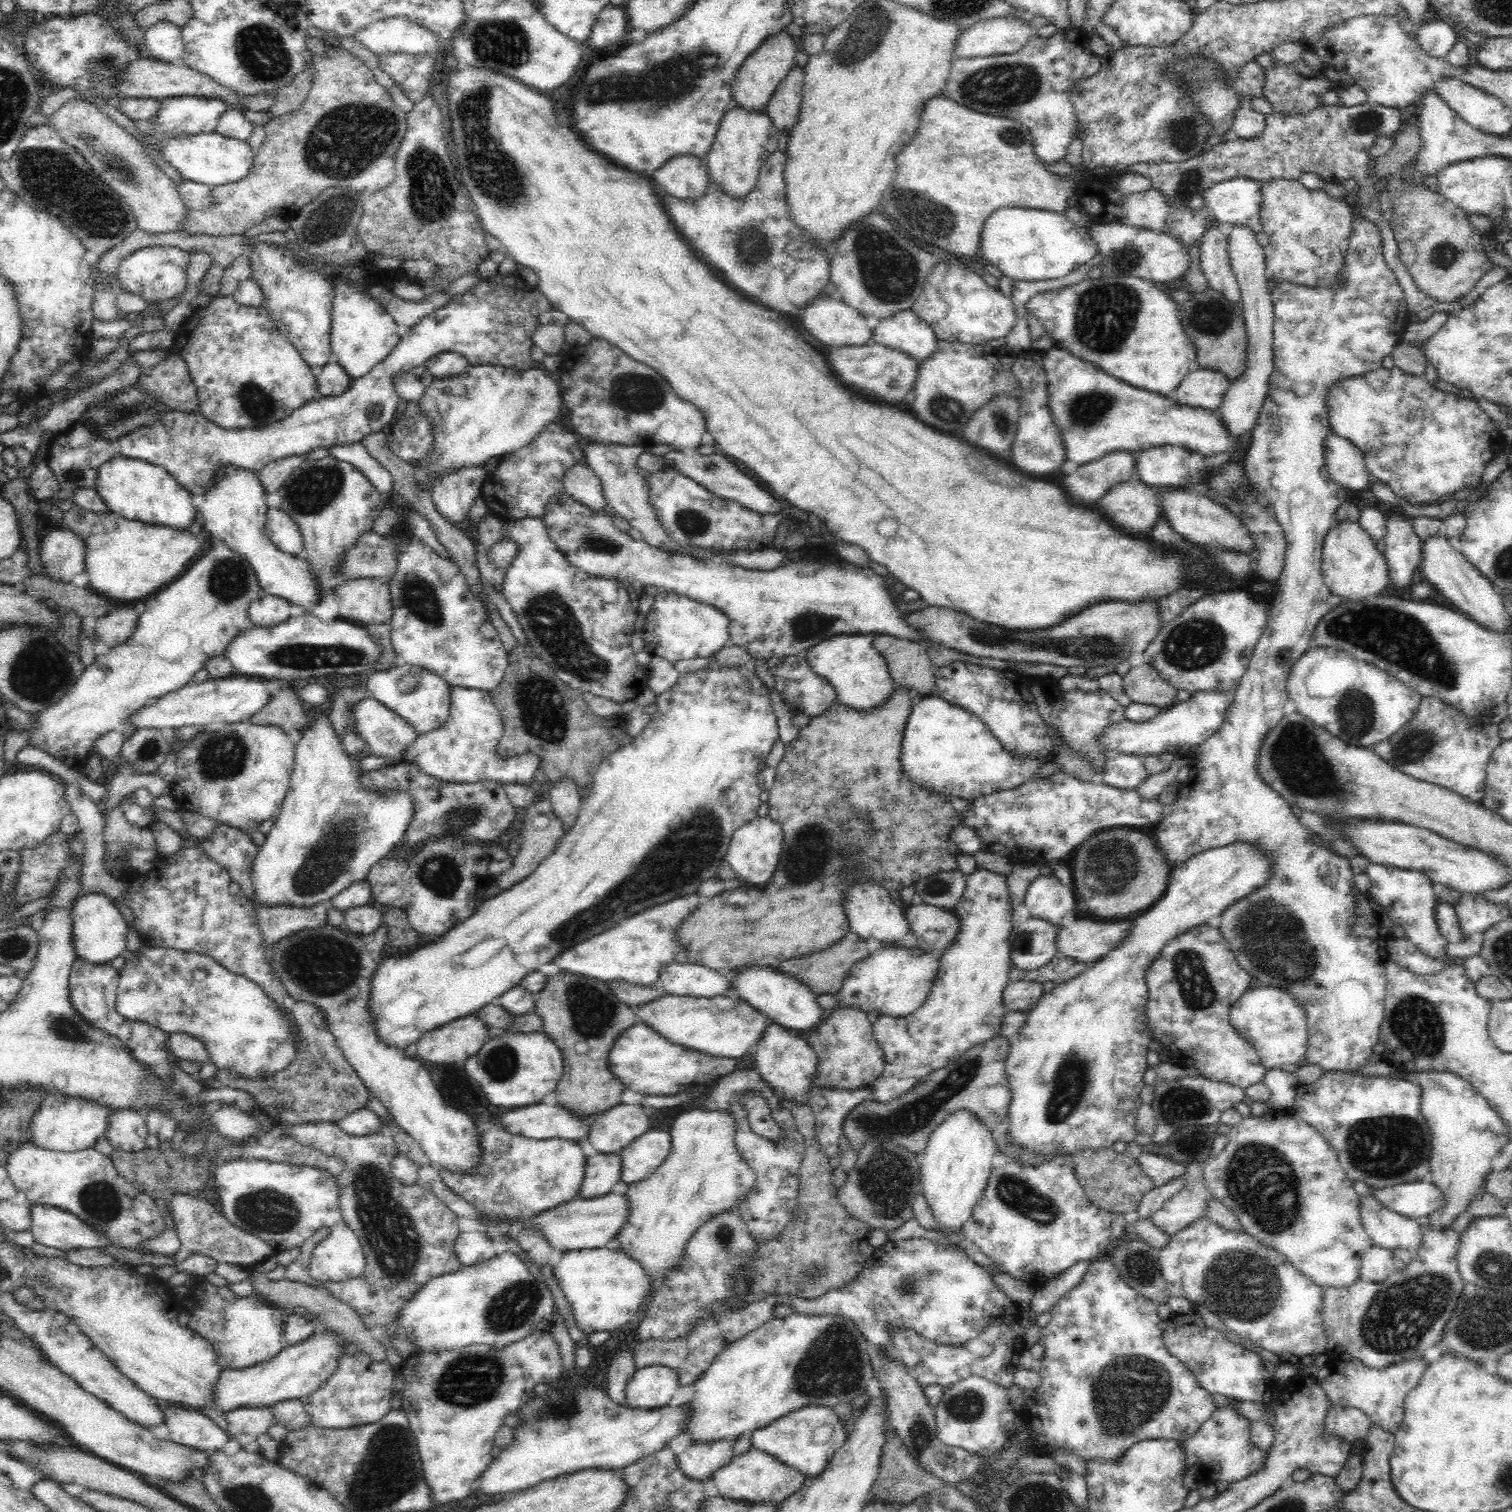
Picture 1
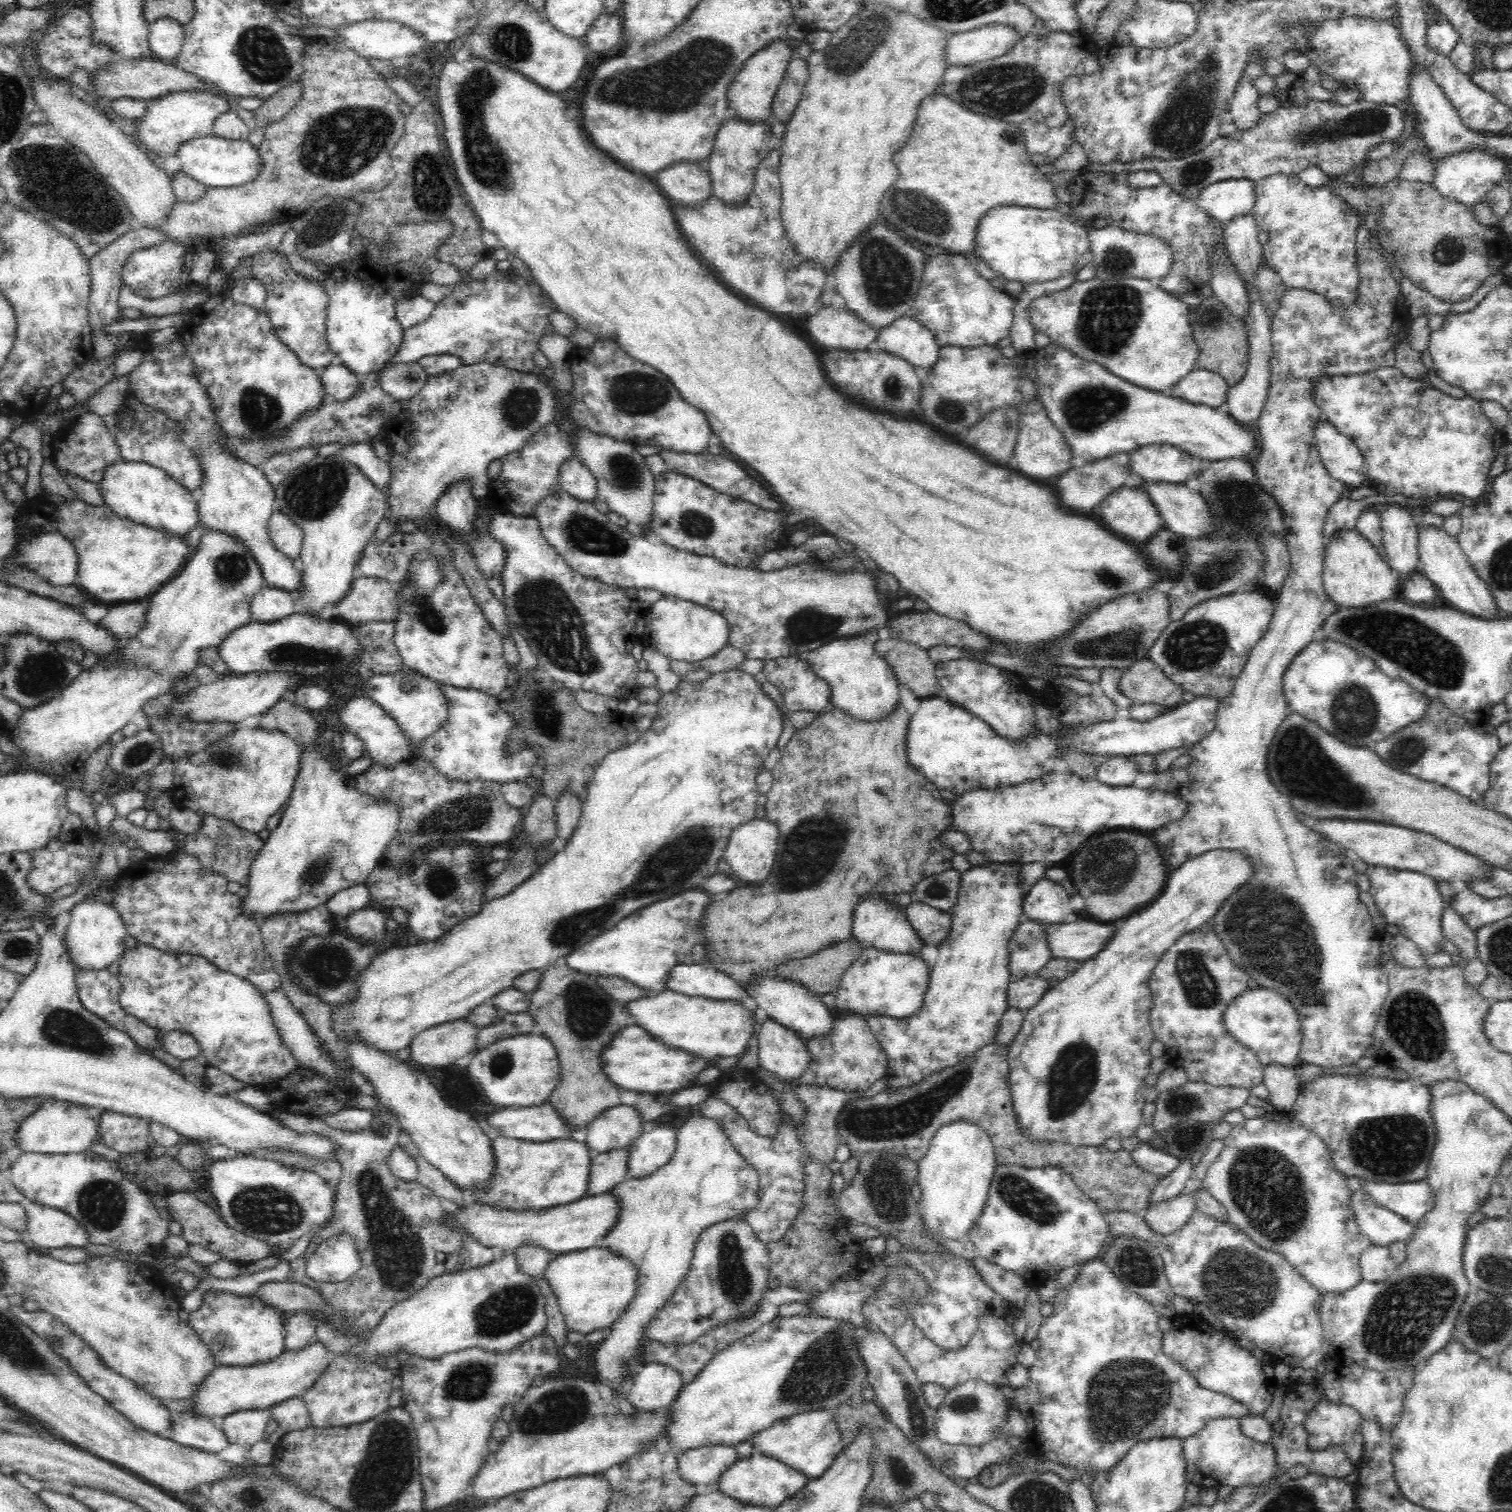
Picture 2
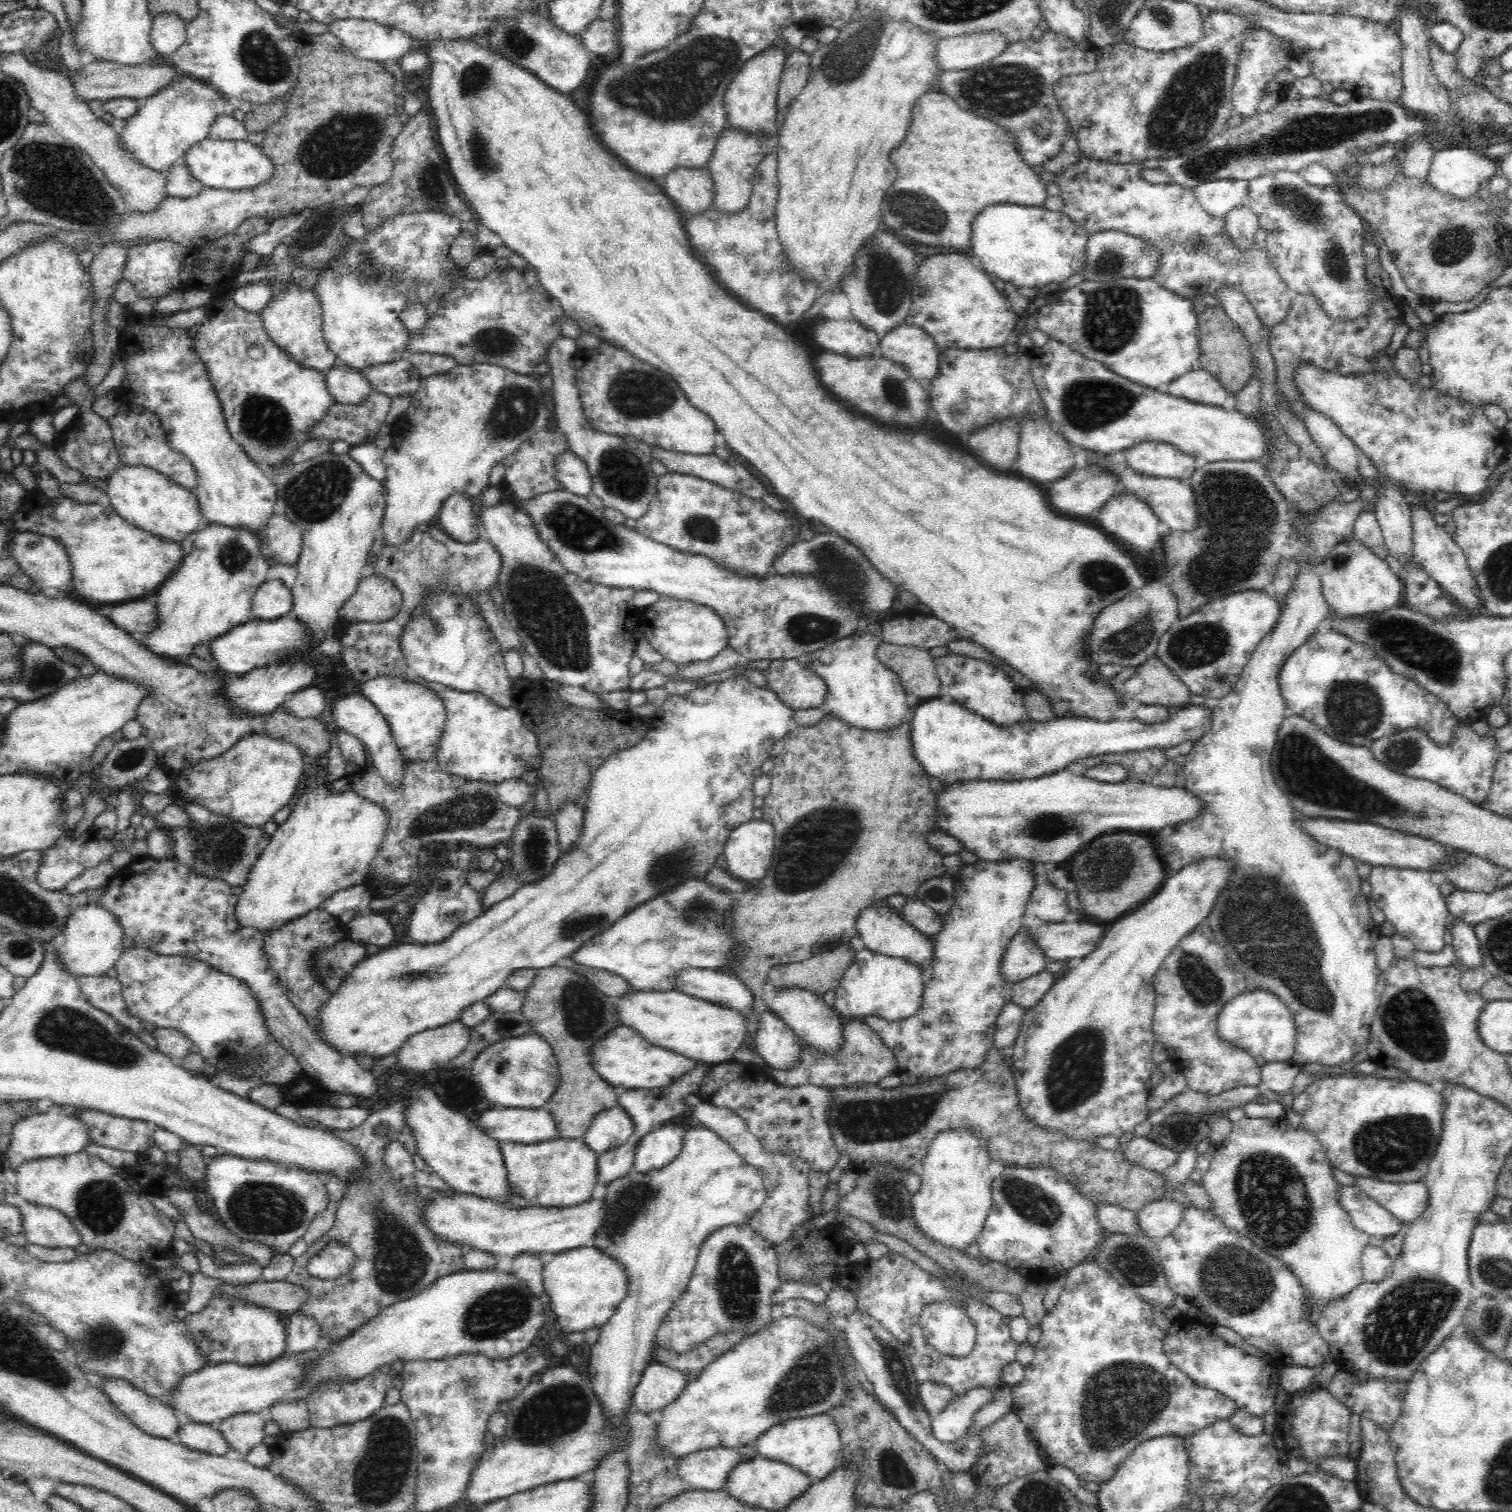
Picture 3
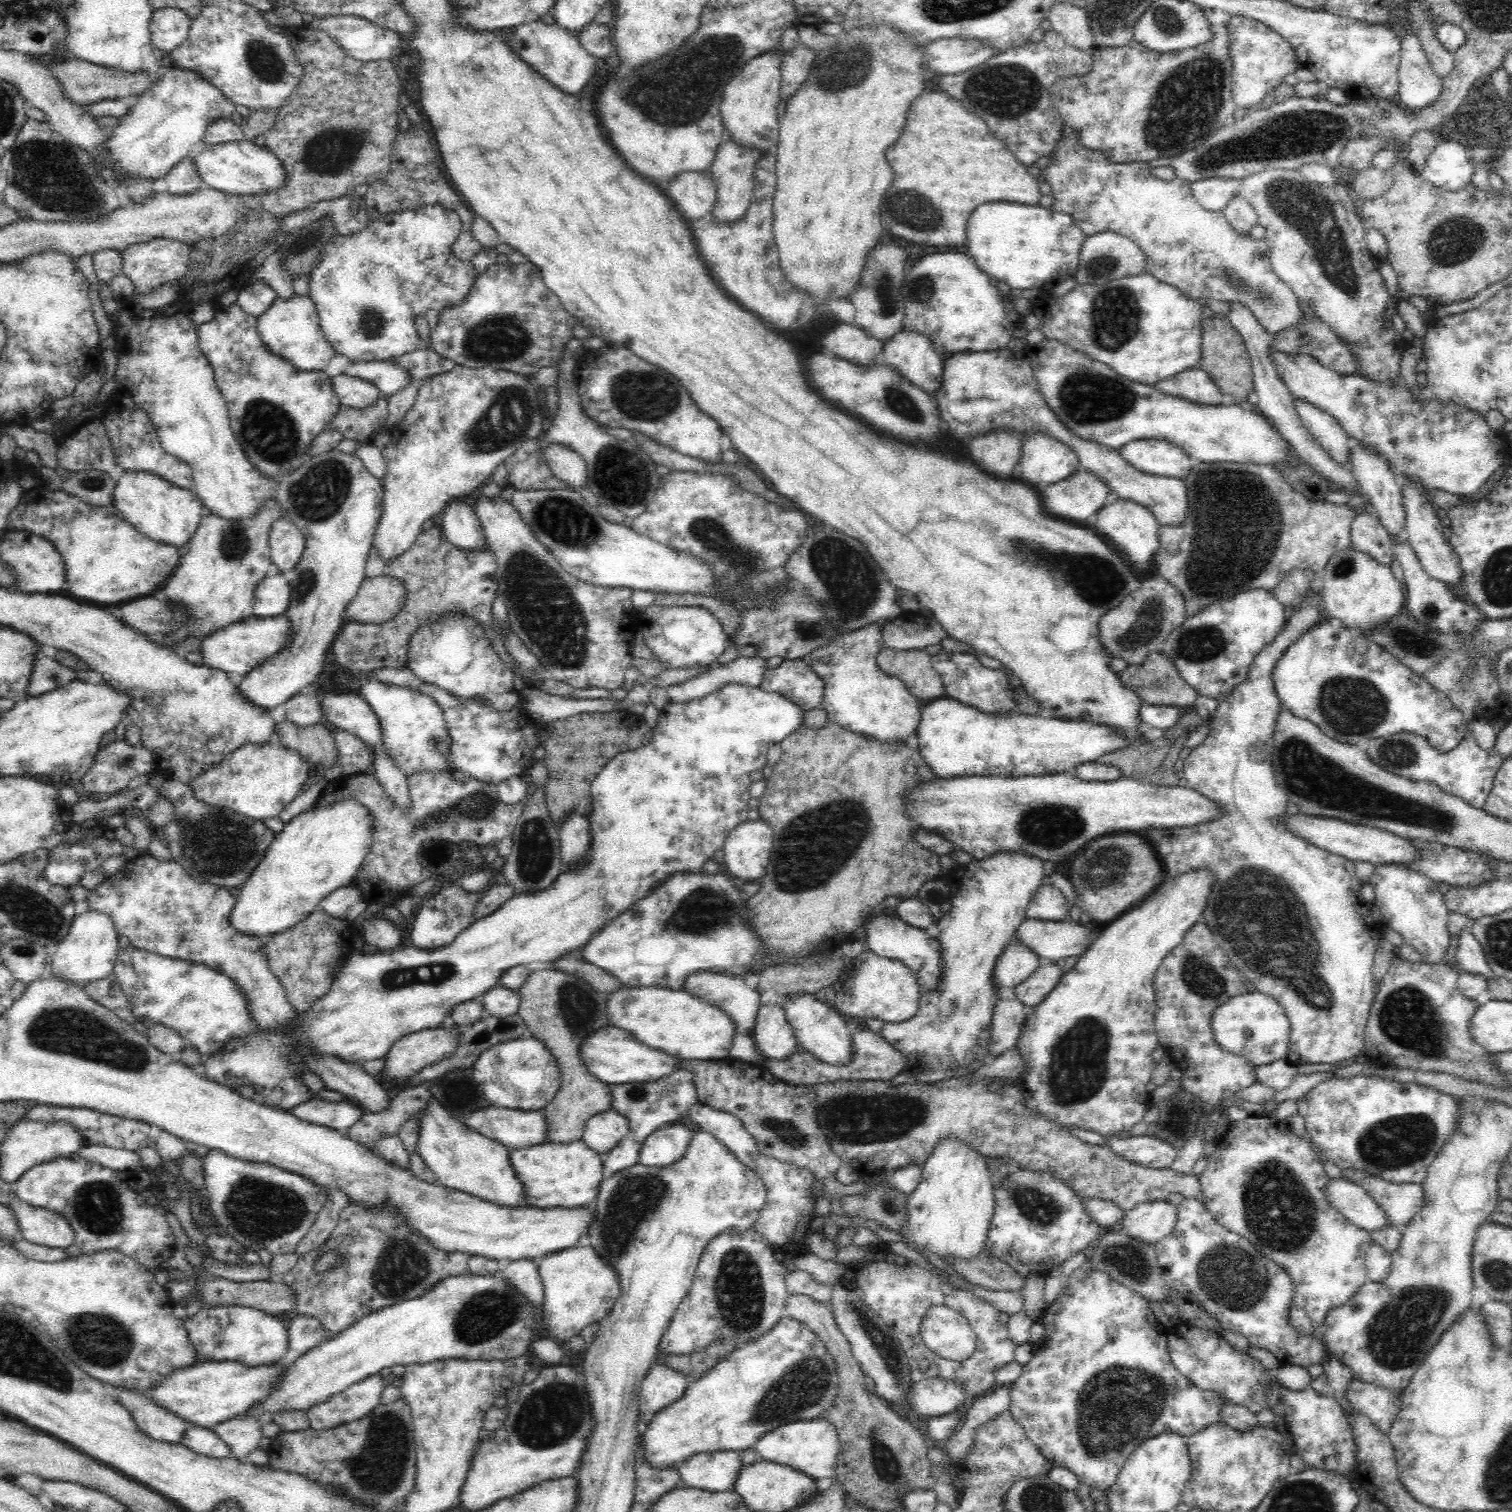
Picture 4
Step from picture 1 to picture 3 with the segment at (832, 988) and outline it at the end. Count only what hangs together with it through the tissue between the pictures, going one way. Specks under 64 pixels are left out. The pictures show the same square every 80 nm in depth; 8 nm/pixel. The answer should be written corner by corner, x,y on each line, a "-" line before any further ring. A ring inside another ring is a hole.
842,945
833,951
817,953
800,962
772,967
768,970
764,984
770,984
776,992
796,988
821,996
838,986
844,971
854,962
854,956
855,952
849,945

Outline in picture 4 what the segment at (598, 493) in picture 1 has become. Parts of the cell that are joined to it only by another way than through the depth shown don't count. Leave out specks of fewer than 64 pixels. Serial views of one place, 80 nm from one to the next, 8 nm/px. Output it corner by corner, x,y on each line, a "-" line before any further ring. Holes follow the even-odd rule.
553,443
543,450
544,461
552,474
568,484
568,488
582,488
586,482
586,463
569,446

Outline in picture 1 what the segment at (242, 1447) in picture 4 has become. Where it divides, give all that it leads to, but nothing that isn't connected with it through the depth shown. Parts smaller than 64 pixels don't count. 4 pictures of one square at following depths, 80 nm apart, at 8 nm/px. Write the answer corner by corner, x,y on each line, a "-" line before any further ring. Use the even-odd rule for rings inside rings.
268,1407
240,1408
227,1412
225,1419
228,1437
237,1440
243,1448
265,1436
274,1422
272,1411

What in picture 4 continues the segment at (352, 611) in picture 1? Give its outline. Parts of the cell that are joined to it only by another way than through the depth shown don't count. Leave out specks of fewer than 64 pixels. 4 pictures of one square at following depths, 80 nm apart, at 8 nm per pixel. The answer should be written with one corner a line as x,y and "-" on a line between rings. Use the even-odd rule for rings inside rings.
388,576
367,578
348,603
344,618
365,625
379,625
392,620
405,605
406,585

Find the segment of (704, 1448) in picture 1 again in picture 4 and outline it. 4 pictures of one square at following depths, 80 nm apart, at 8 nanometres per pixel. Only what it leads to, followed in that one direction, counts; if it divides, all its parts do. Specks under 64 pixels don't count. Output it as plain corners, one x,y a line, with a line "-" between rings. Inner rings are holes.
712,1451
688,1458
677,1471
684,1487
719,1493
734,1490
742,1467
741,1453

